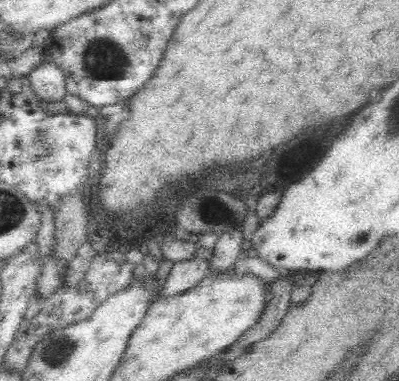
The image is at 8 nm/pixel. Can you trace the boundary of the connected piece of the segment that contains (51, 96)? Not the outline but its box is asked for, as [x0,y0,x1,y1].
[27,62,67,101]

